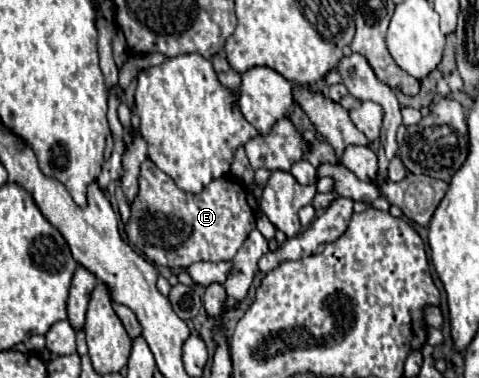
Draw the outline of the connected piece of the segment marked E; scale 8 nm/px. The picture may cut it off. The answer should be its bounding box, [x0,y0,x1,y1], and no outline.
[125,158,255,270]

